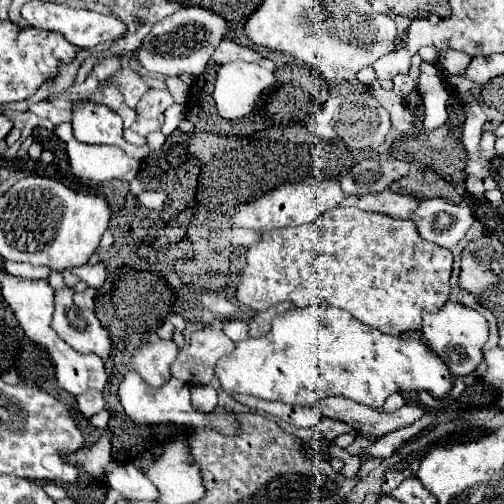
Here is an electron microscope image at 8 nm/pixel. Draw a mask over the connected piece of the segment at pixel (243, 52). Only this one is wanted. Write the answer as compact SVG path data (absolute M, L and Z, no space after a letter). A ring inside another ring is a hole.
M224 39L217 46L212 60L218 64L225 64L231 61L253 60L255 52L248 47L241 46L229 39Z

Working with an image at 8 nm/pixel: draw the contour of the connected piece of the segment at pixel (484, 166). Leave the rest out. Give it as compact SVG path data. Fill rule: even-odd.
M469 160L466 164L465 172L468 175L474 175L476 177L484 179L490 175L490 162L486 160Z

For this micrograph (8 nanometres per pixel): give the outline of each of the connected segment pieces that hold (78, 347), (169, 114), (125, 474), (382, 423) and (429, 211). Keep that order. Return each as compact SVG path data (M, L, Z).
M65 287L55 293L55 315L53 327L59 337L69 343L77 353L95 353L107 359L113 351L109 331L101 325L91 309L77 309L73 303L73 289Z
M183 103L171 105L171 107L165 111L165 123L163 123L161 131L163 131L165 135L171 135L171 133L179 127L179 123L185 121L185 117L187 117L187 107L185 107Z
M109 463L105 469L105 483L109 489L121 491L125 499L159 499L157 487L143 471L139 471L131 463Z
M327 397L321 403L317 403L315 409L325 417L333 417L349 423L361 435L375 437L375 439L395 429L401 429L405 425L411 425L425 415L425 411L419 405L403 405L395 413L385 413L379 409L359 405L345 397Z
M425 199L413 211L413 223L421 239L453 249L475 221L467 205L453 205L447 199Z

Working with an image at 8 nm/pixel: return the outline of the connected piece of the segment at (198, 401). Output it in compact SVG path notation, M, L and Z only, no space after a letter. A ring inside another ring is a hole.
M211 385L191 387L191 403L195 410L210 412L218 404L217 391Z

